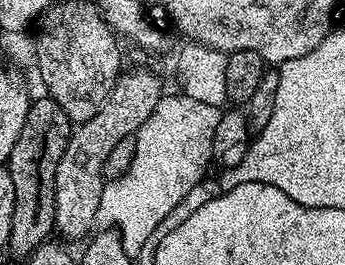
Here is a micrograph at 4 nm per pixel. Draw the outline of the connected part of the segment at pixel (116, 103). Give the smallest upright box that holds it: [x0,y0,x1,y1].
[54,70,164,239]

